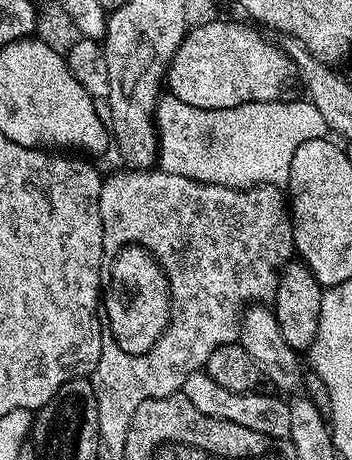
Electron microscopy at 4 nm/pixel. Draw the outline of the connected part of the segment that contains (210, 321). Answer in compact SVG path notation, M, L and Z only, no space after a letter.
M159 167L127 172L105 176L100 182L98 211L104 228L104 251L114 251L114 247L124 243L124 239L134 239L152 247L156 251L156 261L172 269L178 309L186 309L186 315L182 317L196 317L194 329L200 327L202 339L192 341L200 343L202 355L200 351L198 355L194 351L192 357L186 357L186 367L203 370L212 352L223 345L233 344L239 338L240 318L245 309L253 303L271 302L276 296L282 271L294 253L292 215L285 190L278 185L255 185L253 189L207 185L182 175L164 173Z

